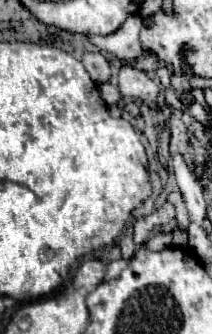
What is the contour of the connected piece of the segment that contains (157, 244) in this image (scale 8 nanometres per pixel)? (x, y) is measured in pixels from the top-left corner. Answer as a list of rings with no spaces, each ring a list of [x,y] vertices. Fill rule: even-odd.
[[[166,232],[166,234],[156,234],[156,236],[152,236],[152,238],[146,242],[146,248],[148,248],[148,250],[164,250],[164,248],[170,246],[170,242],[172,242],[172,234],[170,234],[170,232]]]

